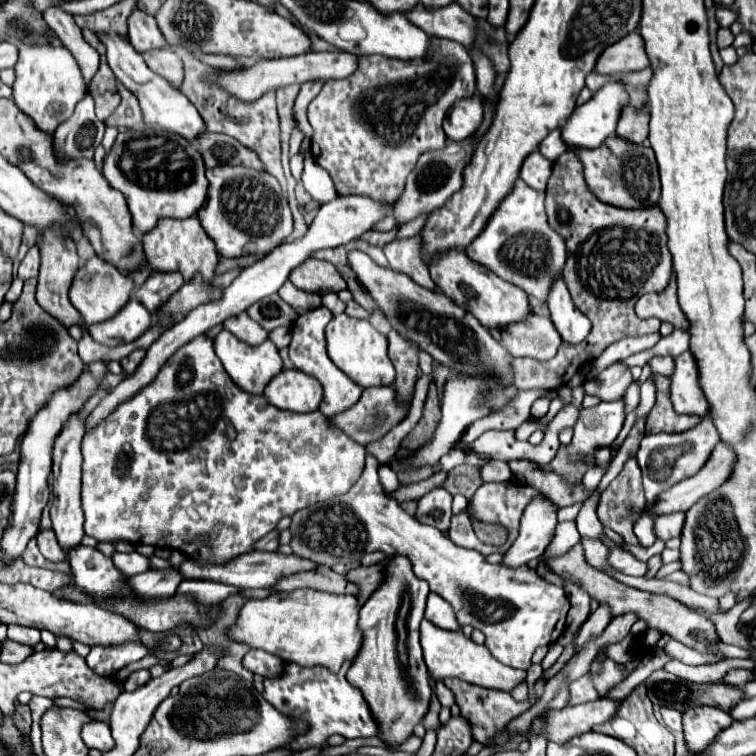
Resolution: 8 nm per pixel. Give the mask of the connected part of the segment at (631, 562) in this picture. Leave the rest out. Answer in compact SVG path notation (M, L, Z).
M619 547L609 549L607 563L609 563L613 569L617 569L617 571L621 571L621 573L625 573L625 575L643 577L645 571L647 571L647 565L645 565L645 563L637 561L629 551L623 551L623 549L619 549Z

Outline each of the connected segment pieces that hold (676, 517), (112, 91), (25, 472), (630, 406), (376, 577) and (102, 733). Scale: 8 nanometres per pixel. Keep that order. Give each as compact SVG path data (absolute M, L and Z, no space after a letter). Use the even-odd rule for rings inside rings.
M669 513L669 515L661 515L657 517L657 537L661 537L663 541L671 539L671 537L681 537L685 525L685 513Z
M101 55L101 67L91 81L91 93L95 95L95 115L99 121L105 121L113 109L119 105L119 93L117 93L117 81L109 65L105 63L105 55Z
M93 363L89 367L89 371L85 371L73 387L55 393L47 407L43 407L39 411L39 415L35 415L35 419L31 419L27 435L21 443L21 463L19 463L19 473L17 473L17 489L15 489L15 497L13 497L13 515L9 519L9 527L3 535L1 547L3 547L3 559L5 561L13 561L17 557L23 555L23 549L27 545L29 539L33 539L39 531L39 519L41 519L41 511L49 501L49 487L47 487L47 477L51 473L51 451L53 451L53 441L59 435L59 431L65 425L65 419L69 419L69 415L73 415L75 411L79 411L83 407L83 403L97 391L101 377L105 375L105 363Z
M633 383L629 389L627 389L627 395L625 395L625 415L629 415L631 411L635 411L635 407L637 407L637 403L639 403L639 387L637 387L637 383Z
M371 565L371 567L355 567L351 569L345 579L349 583L355 583L359 587L359 597L357 603L363 605L369 595L379 587L379 583L383 581L383 565Z
M91 721L85 723L81 729L81 737L85 741L87 747L95 747L99 751L107 751L113 747L113 737L111 737L111 729L109 723L105 721Z

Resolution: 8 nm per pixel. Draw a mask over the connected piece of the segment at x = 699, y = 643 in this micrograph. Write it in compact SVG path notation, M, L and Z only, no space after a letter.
M581 543L575 545L569 553L561 555L561 557L553 557L549 561L545 561L557 575L561 575L563 579L579 585L583 591L589 593L591 599L599 601L601 605L607 605L611 607L611 613L613 615L623 615L623 613L635 613L639 619L647 621L649 627L653 629L659 629L663 633L669 633L671 637L675 637L677 641L681 641L683 645L691 647L691 649L697 649L699 653L711 653L711 655L717 655L717 657L723 657L715 645L721 643L719 635L717 635L717 627L715 623L701 615L699 611L693 611L689 609L687 605L679 603L677 599L669 597L669 595L659 595L659 593L649 593L649 591L639 591L639 589L633 589L633 587L627 587L623 583L619 583L617 579L613 579L611 575L603 573L603 571L597 571L595 567L591 567L587 561L585 561L585 555L583 555L583 547Z

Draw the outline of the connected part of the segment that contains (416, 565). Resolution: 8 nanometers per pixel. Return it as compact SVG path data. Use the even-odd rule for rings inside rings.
M369 453L365 461L363 475L351 491L337 501L315 503L291 515L289 545L293 553L327 567L335 563L355 565L363 555L373 551L383 551L387 557L397 553L407 555L415 575L425 579L429 589L453 607L457 623L483 631L485 647L497 661L515 669L529 669L533 651L541 645L555 643L565 629L565 617L571 605L563 587L547 583L529 565L493 565L487 563L479 551L457 547L447 535L403 511L403 507L383 491L377 475L379 461Z

